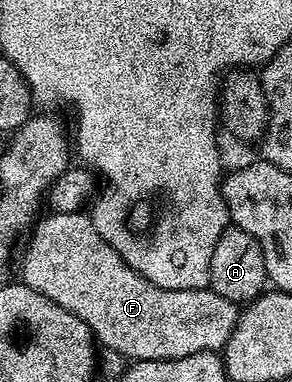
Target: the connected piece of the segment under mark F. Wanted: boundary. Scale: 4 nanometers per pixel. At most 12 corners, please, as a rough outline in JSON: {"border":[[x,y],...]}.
{"border":[[48,213],[18,259],[124,360],[222,351],[240,307],[157,288],[91,226]]}

